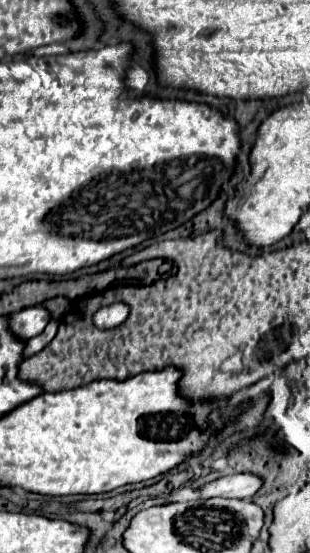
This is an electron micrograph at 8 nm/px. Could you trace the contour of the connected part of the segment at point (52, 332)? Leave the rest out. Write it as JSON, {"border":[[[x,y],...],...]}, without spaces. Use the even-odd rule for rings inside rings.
{"border":[[[51,319],[40,335],[32,338],[31,340],[29,340],[29,342],[27,342],[26,348],[23,352],[22,360],[38,353],[47,344],[49,344],[49,342],[57,334],[58,327],[59,323],[56,320]]]}

